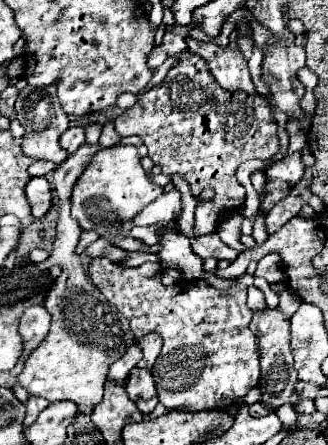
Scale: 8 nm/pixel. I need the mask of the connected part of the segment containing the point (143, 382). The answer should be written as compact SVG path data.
M134 367L128 377L128 383L126 383L126 393L144 415L152 413L154 407L158 405L156 385L154 385L154 377L152 377L150 369Z

